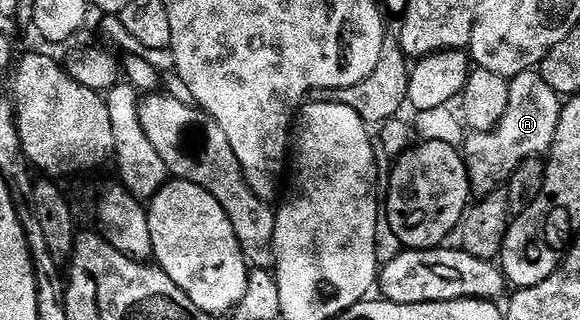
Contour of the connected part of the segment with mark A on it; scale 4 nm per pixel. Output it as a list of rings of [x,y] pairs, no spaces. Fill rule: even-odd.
[[[538,70],[521,72],[510,78],[509,104],[498,127],[488,132],[470,132],[464,138],[461,152],[472,192],[479,197],[487,196],[506,184],[524,159],[548,154],[555,142],[562,106],[560,94],[549,87]]]

